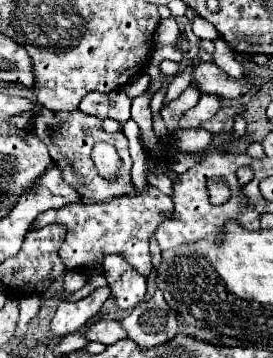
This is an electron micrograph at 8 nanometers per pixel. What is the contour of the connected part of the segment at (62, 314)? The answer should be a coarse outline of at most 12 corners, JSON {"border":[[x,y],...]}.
{"border":[[109,286],[83,300],[61,300],[51,334],[69,334],[85,326],[111,296]]}

